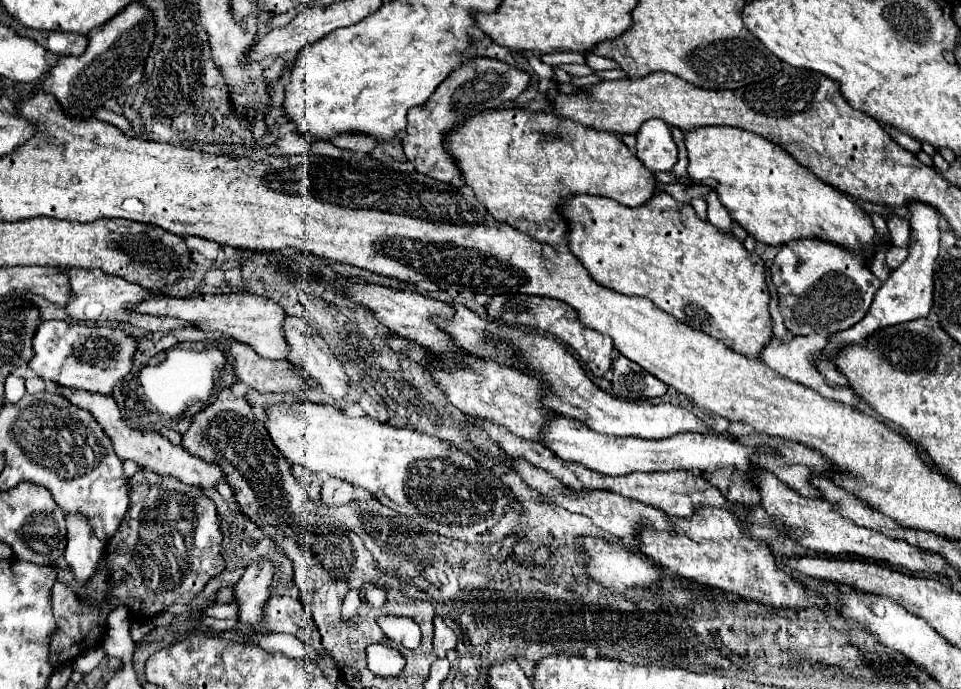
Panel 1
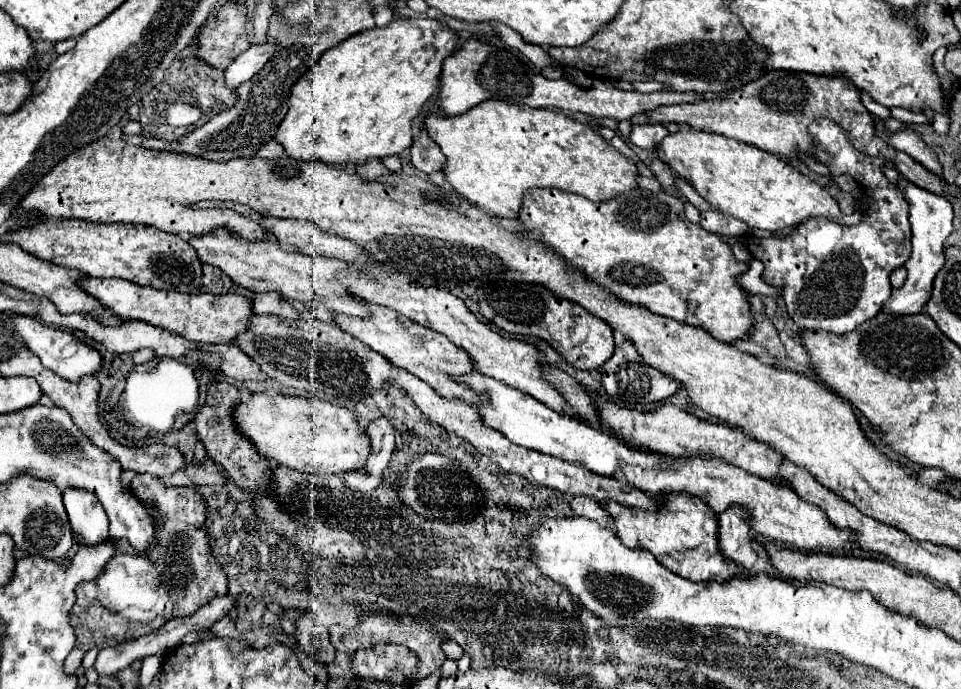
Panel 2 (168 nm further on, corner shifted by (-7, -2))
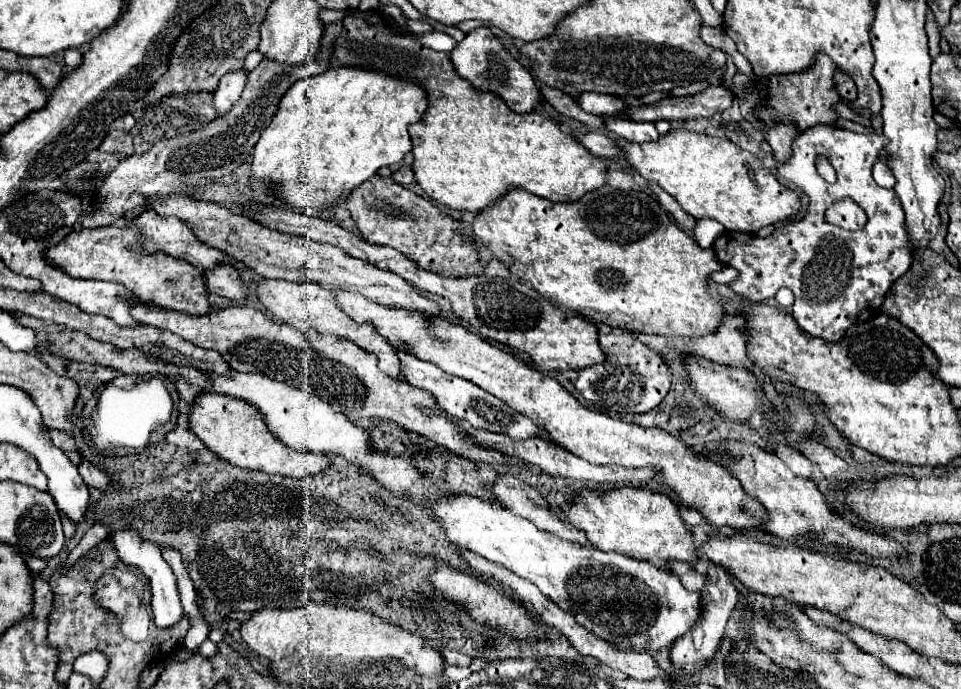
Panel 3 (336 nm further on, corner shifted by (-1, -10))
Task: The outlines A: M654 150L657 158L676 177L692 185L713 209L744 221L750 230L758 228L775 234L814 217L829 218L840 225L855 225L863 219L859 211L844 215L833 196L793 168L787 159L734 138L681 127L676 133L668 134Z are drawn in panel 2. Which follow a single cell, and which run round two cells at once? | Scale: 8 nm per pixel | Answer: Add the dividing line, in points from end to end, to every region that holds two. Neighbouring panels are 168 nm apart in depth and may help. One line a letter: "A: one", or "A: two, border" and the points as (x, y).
A: one

